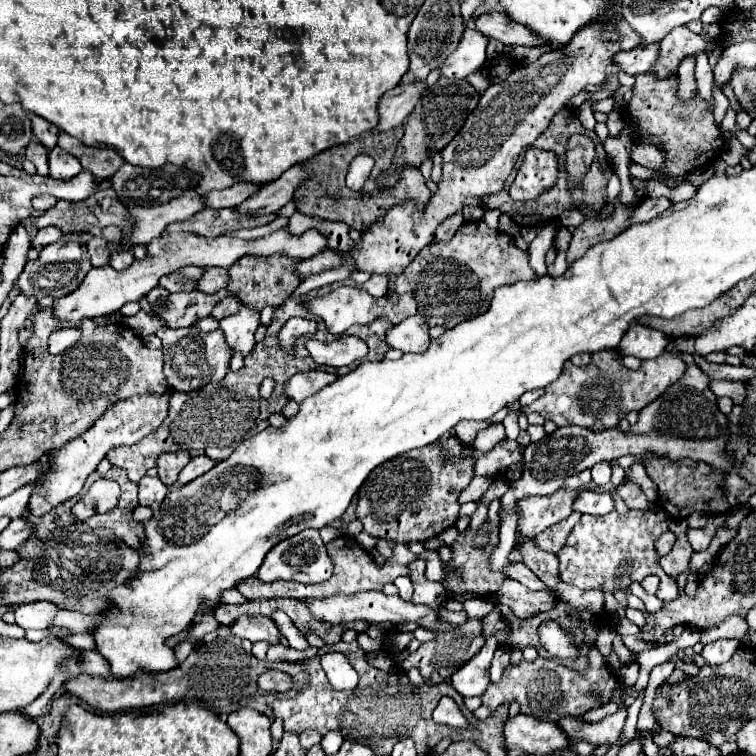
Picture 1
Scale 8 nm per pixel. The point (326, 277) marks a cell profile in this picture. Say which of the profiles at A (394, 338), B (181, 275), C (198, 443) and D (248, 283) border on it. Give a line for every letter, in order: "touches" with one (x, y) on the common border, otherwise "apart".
A: apart
B: apart
C: touches (299, 296)
D: touches (296, 287)

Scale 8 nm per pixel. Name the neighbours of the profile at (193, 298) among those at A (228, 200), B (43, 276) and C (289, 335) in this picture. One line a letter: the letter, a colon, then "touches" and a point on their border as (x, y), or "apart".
A: apart
B: apart
C: apart

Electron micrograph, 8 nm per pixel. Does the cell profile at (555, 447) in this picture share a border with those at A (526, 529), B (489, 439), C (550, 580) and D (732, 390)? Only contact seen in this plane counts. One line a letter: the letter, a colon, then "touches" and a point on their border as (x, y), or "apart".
A: touches (515, 534)
B: apart
C: touches (534, 574)
D: touches (711, 389)

